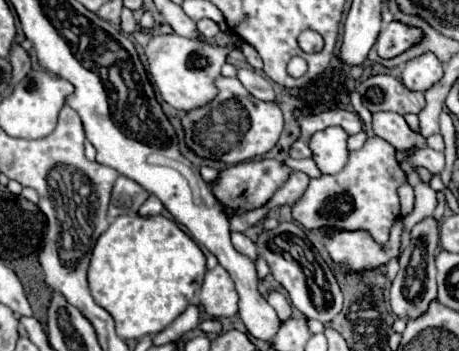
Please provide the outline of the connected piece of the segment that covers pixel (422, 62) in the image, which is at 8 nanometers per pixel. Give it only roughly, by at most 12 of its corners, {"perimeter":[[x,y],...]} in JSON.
{"perimeter":[[433,52],[407,62],[403,84],[427,90],[443,78],[443,64]]}

